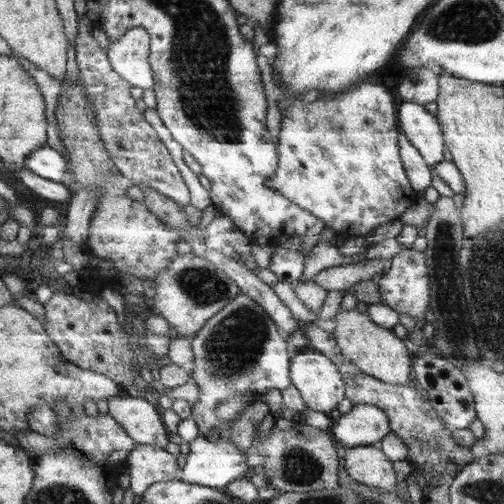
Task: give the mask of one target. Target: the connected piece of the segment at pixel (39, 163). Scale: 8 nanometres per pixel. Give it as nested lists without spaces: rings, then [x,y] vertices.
[[[48,145],[32,152],[26,162],[26,167],[39,176],[60,183],[67,183],[69,178],[68,160],[61,152],[57,152],[55,148]]]

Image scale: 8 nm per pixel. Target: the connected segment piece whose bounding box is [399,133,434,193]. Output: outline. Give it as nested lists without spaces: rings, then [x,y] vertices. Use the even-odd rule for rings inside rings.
[[[405,133],[399,137],[400,155],[404,162],[408,177],[417,192],[423,192],[427,186],[431,186],[433,180],[433,167],[428,164],[418,148],[413,146]]]

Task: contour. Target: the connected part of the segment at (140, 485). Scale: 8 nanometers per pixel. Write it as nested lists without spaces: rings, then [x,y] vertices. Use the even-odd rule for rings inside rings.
[[[137,443],[129,456],[127,469],[133,494],[142,495],[156,482],[179,478],[182,470],[176,457],[165,449]]]

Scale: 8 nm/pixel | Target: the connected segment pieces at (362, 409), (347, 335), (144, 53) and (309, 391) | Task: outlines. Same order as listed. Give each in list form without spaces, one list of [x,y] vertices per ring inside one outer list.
[[[371,404],[353,406],[331,428],[336,441],[347,448],[378,446],[391,431],[391,420],[387,413]]]
[[[356,308],[340,310],[335,317],[335,331],[333,336],[342,349],[342,353],[349,361],[352,361],[365,374],[378,378],[382,382],[393,385],[412,385],[414,372],[414,354],[407,352],[407,346],[393,330],[377,326],[369,314],[359,312]]]
[[[131,29],[123,38],[110,42],[107,47],[107,54],[113,68],[135,88],[153,90],[156,80],[155,71],[150,63],[150,34],[147,29]]]
[[[303,349],[291,359],[292,384],[300,392],[305,405],[319,412],[331,412],[346,399],[346,383],[340,369],[321,352]]]

